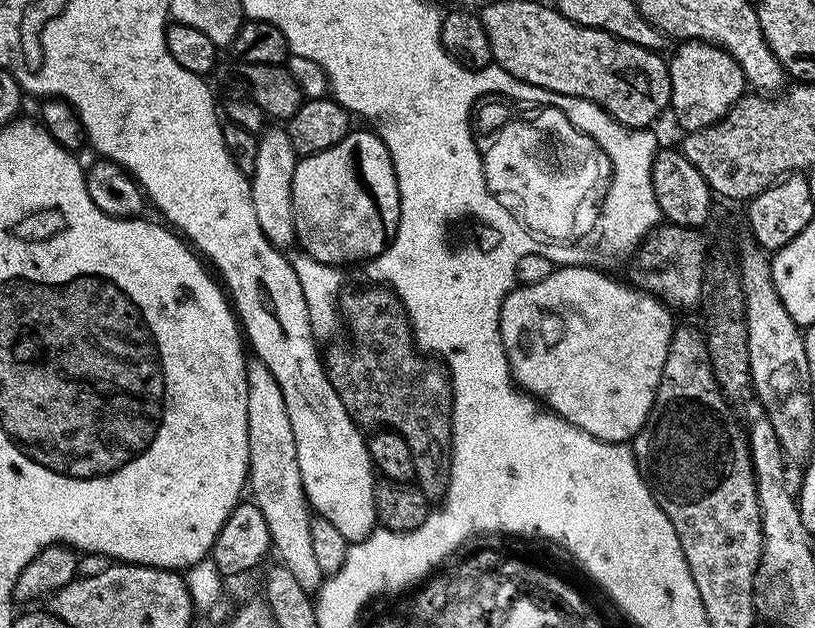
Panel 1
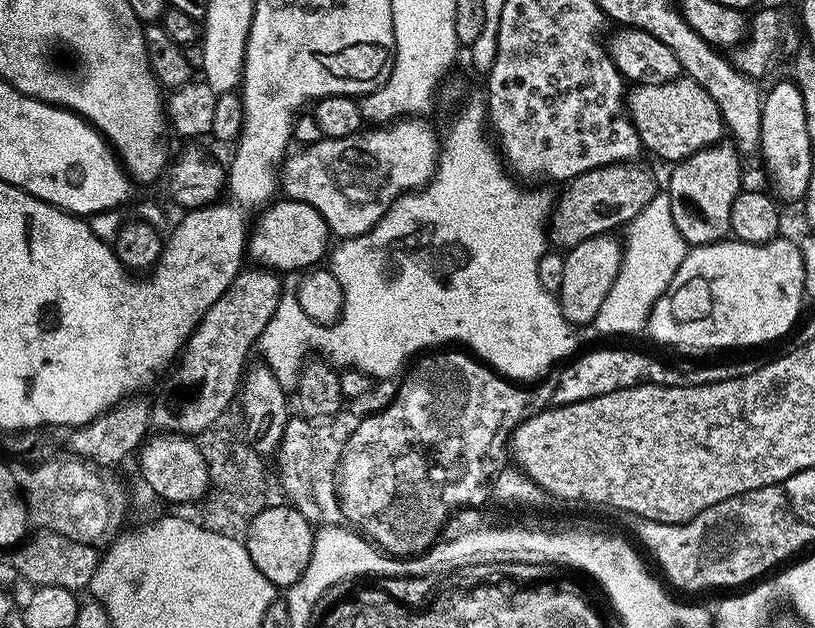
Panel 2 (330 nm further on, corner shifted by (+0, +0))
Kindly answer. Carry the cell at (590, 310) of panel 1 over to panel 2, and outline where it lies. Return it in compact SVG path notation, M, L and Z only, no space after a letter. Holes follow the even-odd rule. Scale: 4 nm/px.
M612 234L595 236L589 240L578 242L578 246L567 249L564 256L565 269L558 299L564 319L568 321L569 325L591 325L595 321L602 302L606 302L606 294L610 294L616 275L620 272L621 259L621 241Z

